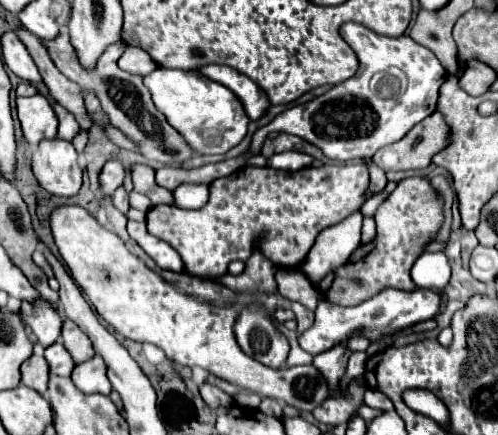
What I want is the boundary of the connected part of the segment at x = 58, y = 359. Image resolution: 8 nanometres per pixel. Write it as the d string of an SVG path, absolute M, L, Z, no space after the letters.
M53 343L45 349L45 359L49 363L49 369L51 369L51 375L61 375L61 377L69 377L75 363L73 363L73 357L69 355L69 351L63 347L63 343Z

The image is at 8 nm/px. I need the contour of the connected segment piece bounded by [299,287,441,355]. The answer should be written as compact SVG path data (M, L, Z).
M385 289L379 291L359 307L339 307L329 301L321 301L315 309L315 323L299 335L299 345L311 355L323 353L331 349L337 343L347 341L353 333L363 333L363 337L369 337L369 341L377 341L383 335L391 335L395 331L407 329L419 321L433 319L439 311L441 295L433 289L413 289L413 291L401 291L401 289Z

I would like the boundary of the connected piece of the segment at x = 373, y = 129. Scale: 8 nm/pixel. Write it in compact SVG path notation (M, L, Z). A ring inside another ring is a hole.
M351 21L343 23L339 31L359 59L359 69L351 79L335 85L309 103L291 107L277 115L269 125L255 132L245 155L215 165L203 165L199 169L163 167L157 169L155 183L173 191L181 183L211 183L223 175L231 175L243 167L247 159L261 153L263 143L271 132L297 135L319 147L325 157L337 161L373 157L377 149L399 141L409 129L437 109L437 95L441 83L445 81L445 69L433 51L419 45L409 35L383 37Z

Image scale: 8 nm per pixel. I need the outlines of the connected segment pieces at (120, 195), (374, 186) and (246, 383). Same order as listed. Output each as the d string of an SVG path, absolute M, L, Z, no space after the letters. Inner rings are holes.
M119 187L115 193L113 193L113 205L123 213L127 215L129 211L129 199L127 199L127 191L123 187Z
M363 159L363 161L369 169L369 189L367 189L365 197L371 197L373 193L379 193L387 185L387 177L385 177L385 171L379 169L371 159Z
M63 205L55 209L51 231L53 237L57 237L59 253L71 269L75 283L85 291L95 311L123 337L139 343L153 343L161 347L171 361L187 367L199 365L233 385L281 399L301 411L313 411L317 403L331 395L327 381L313 365L271 369L247 357L233 337L233 323L237 319L235 307L217 307L179 293L157 271L149 269L141 259L129 253L125 243L115 233L103 229L83 207Z

